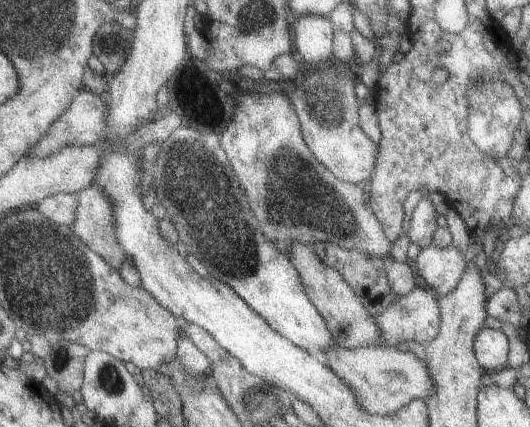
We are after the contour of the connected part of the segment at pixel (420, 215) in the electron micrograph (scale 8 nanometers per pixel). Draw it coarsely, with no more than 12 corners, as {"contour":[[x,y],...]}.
{"contour":[[425,195],[408,233],[422,250],[433,242],[438,213]]}

